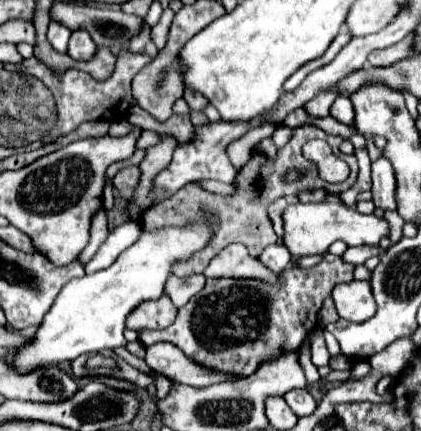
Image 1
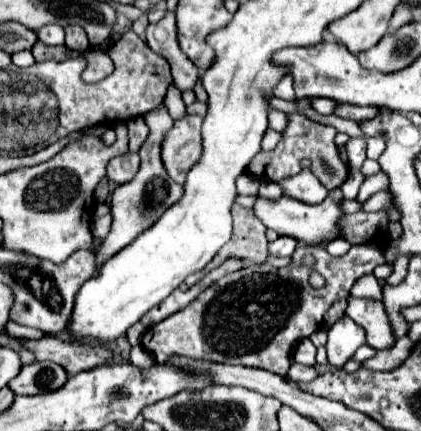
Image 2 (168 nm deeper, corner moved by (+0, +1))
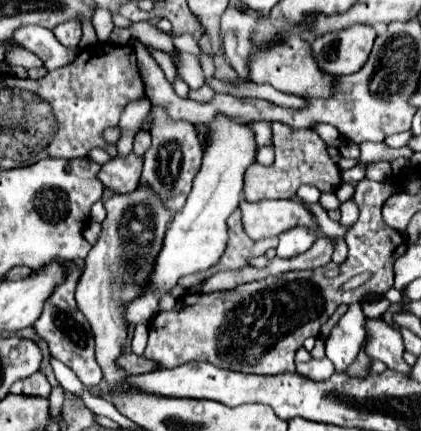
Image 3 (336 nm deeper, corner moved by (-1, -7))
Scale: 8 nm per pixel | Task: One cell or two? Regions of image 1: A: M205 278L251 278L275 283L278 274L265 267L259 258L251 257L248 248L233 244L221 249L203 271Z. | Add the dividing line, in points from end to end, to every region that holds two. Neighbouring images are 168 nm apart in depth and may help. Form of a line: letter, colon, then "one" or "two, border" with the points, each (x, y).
A: one

